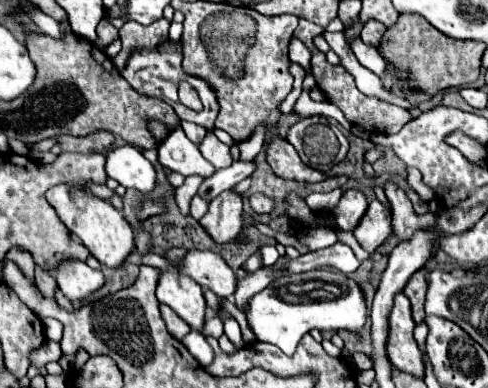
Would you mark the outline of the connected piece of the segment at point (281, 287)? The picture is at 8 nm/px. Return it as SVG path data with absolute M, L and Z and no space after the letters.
M315 269L299 275L283 275L255 293L245 307L247 325L257 341L277 345L285 355L293 355L297 343L311 329L349 329L357 333L367 319L367 307L359 285L335 269Z

